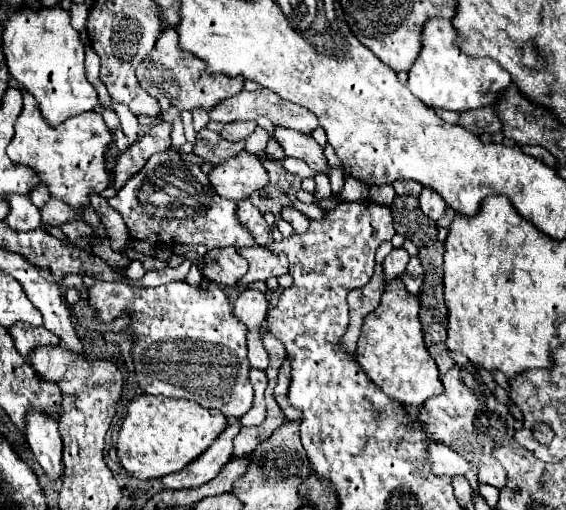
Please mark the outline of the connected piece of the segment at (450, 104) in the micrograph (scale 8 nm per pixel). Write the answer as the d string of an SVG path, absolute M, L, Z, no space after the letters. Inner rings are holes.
M428 19L422 29L422 49L408 71L408 89L428 107L446 111L470 111L496 103L498 95L510 85L508 71L502 71L492 59L476 59L458 51L454 27L446 19Z

